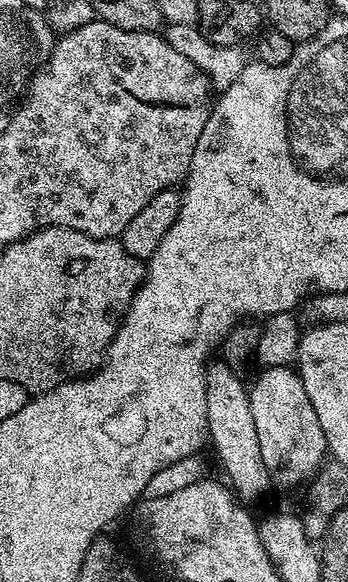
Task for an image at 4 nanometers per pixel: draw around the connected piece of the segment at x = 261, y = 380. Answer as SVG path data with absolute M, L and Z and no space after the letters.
M268 366L263 371L250 384L248 397L254 414L258 450L262 450L268 479L273 485L281 484L284 488L307 485L320 471L328 452L318 414L314 414L314 406L310 406L310 398L306 398L306 386L302 386L299 371L288 366Z

